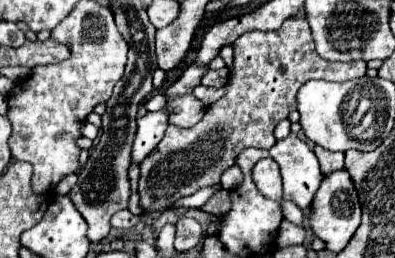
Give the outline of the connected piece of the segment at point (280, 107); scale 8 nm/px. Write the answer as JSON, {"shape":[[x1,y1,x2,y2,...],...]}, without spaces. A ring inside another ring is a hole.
{"shape":[[290,18,286,20,278,30,274,32,246,32,234,42,234,78,228,88,228,94,222,96,218,102,206,108,204,118,192,126,192,128,178,128,168,126,164,138,160,144,150,152,146,162,140,166,140,208,148,214,154,214,158,210,170,208,178,198,190,196,206,186,218,186,220,176,224,170,236,164,236,158,246,148,270,148,274,146,274,126,288,118,290,110,296,110,296,92,298,88,312,80,312,78,324,78,324,80,354,80,362,78,366,74,366,62,326,62,318,58,314,50,314,40,310,34,310,26,304,18]]}

